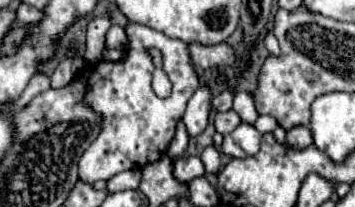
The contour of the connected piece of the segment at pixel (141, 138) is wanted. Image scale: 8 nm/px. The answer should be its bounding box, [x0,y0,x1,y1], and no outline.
[77,24,199,184]

